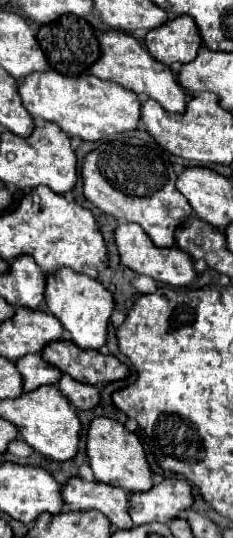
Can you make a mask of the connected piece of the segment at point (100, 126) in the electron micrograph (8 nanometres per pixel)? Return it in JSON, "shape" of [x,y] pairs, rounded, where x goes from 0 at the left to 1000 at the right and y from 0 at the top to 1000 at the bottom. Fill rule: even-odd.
{"shape":[[[232,128],[146,132],[77,154],[77,173],[94,180],[94,195],[146,221],[223,225],[292,251],[361,262],[429,262],[481,247],[584,240],[601,221],[601,180],[584,173],[515,162],[506,154],[412,147],[386,136],[292,143]]]}

